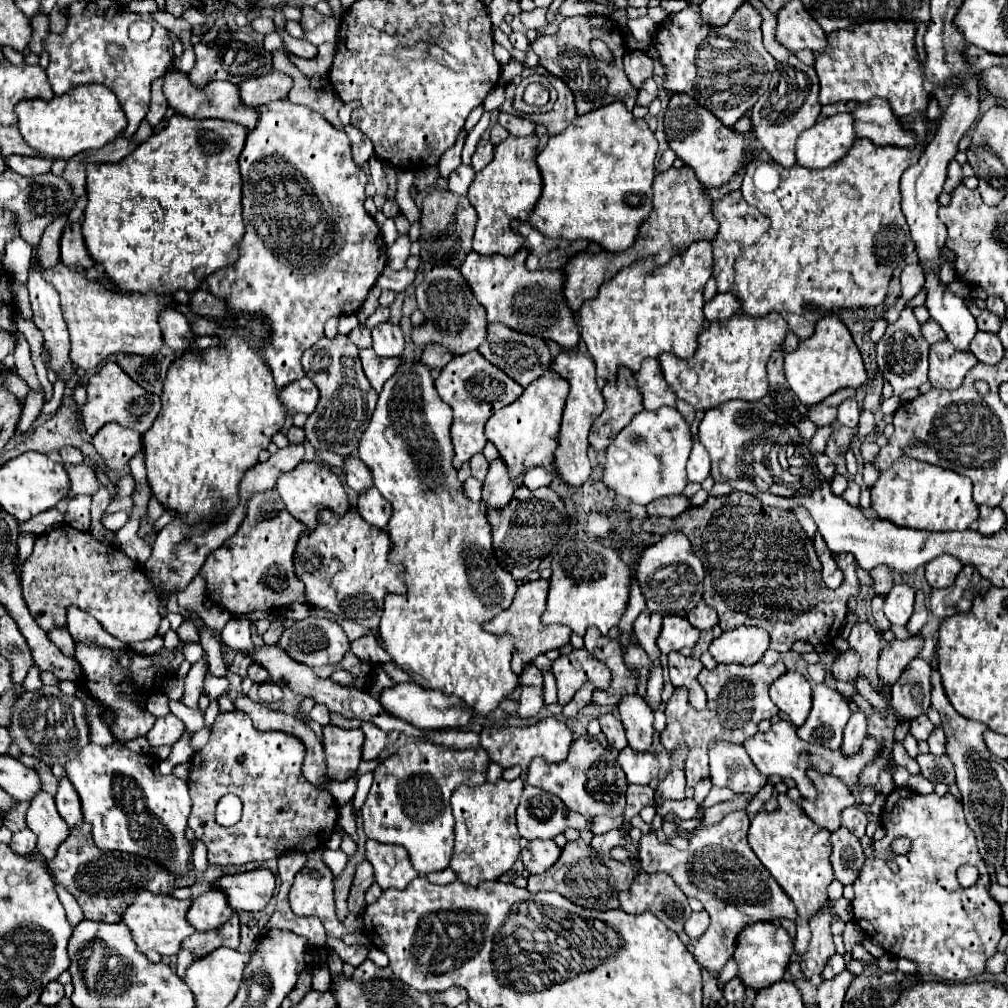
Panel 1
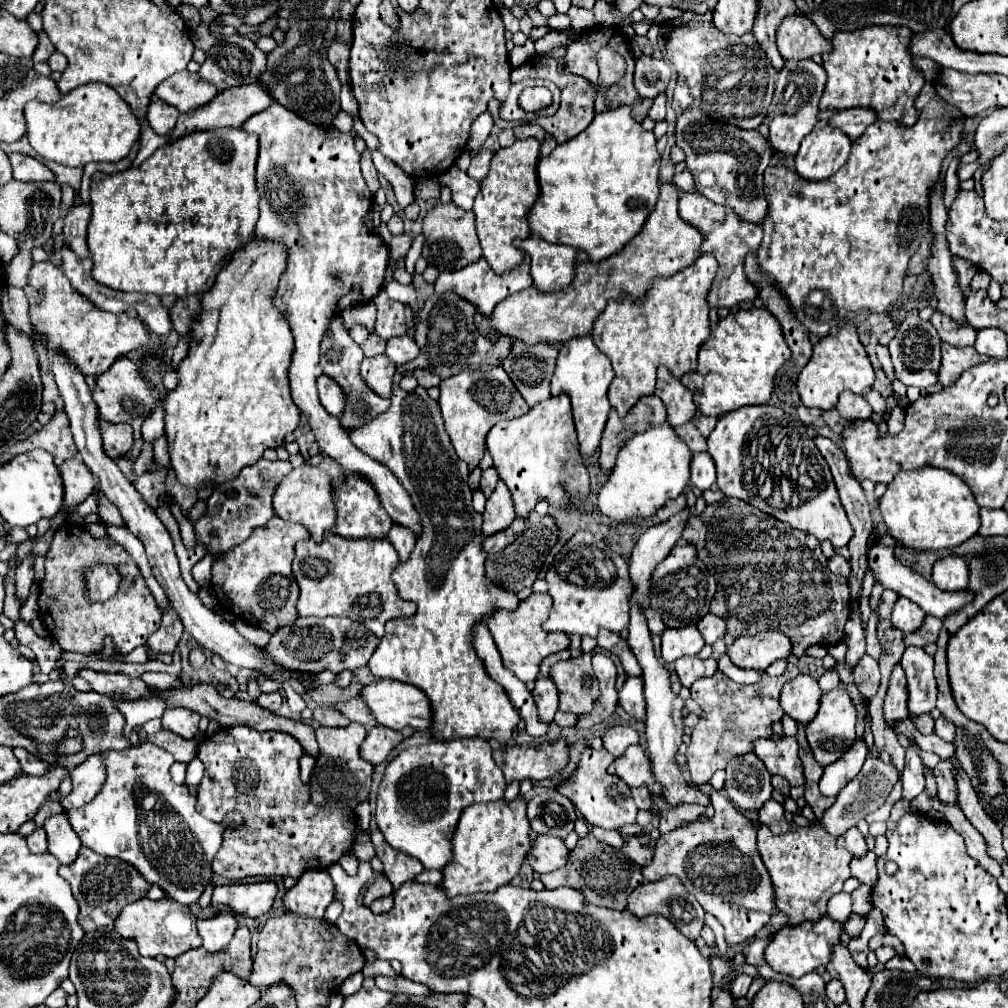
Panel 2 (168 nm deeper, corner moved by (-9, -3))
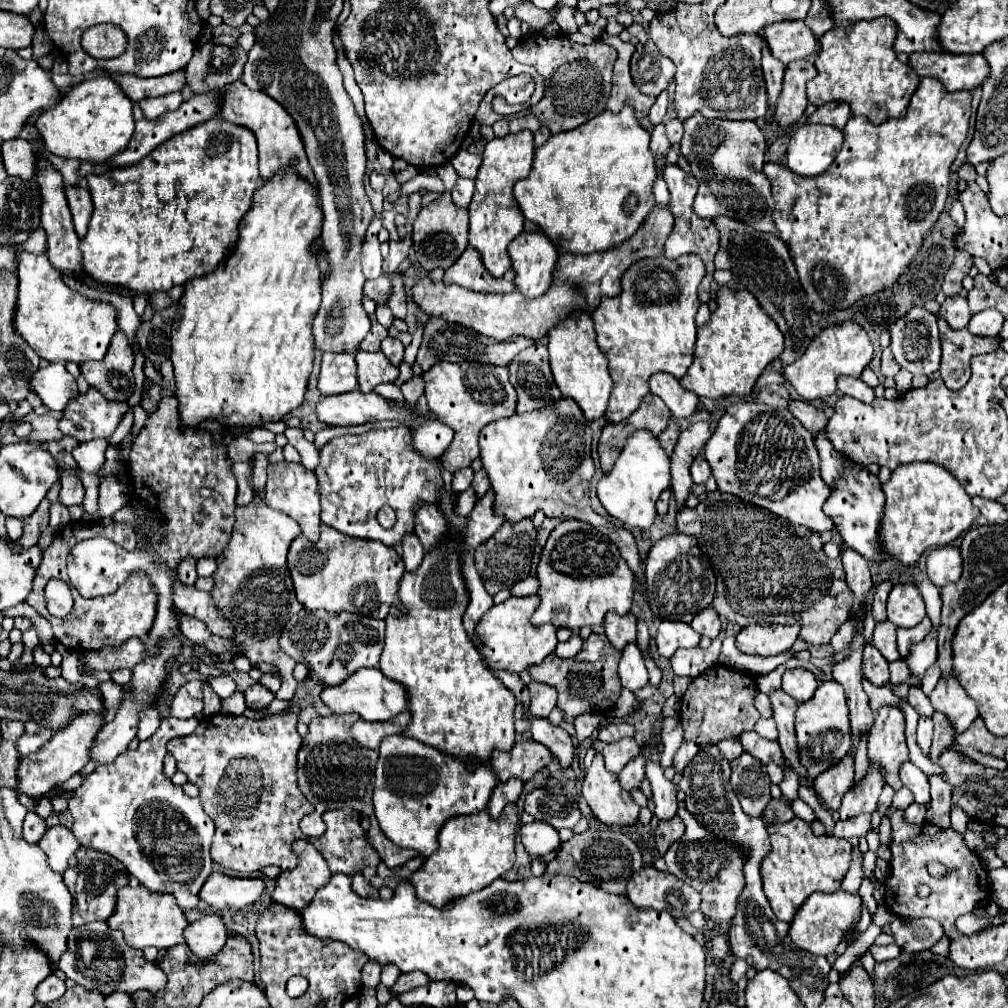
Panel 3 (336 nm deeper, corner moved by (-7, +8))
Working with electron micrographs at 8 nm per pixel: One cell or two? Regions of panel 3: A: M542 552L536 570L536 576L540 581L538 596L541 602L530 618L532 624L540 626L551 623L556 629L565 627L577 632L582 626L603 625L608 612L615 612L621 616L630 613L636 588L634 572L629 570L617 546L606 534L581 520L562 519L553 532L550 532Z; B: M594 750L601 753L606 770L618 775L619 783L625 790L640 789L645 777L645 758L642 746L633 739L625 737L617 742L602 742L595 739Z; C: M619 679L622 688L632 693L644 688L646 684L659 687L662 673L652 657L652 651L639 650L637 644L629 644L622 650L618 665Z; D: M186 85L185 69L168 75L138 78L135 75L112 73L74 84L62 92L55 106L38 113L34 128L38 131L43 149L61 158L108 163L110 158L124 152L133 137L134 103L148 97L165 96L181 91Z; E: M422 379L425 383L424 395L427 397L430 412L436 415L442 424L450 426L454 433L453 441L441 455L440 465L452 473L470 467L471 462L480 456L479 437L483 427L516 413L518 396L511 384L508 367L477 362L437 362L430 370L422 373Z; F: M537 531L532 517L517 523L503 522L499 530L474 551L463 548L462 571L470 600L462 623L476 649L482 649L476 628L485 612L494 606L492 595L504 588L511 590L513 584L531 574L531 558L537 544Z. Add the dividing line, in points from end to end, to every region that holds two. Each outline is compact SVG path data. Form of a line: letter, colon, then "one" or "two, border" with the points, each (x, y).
A: one
B: two, border (641, 755), (635, 756), (619, 774)
C: two, border (642, 652), (642, 659), (648, 671), (648, 682)
D: two, border (110, 74), (119, 87), (134, 102)
E: one
F: two, border (471, 552), (474, 568), (484, 588), (491, 595)

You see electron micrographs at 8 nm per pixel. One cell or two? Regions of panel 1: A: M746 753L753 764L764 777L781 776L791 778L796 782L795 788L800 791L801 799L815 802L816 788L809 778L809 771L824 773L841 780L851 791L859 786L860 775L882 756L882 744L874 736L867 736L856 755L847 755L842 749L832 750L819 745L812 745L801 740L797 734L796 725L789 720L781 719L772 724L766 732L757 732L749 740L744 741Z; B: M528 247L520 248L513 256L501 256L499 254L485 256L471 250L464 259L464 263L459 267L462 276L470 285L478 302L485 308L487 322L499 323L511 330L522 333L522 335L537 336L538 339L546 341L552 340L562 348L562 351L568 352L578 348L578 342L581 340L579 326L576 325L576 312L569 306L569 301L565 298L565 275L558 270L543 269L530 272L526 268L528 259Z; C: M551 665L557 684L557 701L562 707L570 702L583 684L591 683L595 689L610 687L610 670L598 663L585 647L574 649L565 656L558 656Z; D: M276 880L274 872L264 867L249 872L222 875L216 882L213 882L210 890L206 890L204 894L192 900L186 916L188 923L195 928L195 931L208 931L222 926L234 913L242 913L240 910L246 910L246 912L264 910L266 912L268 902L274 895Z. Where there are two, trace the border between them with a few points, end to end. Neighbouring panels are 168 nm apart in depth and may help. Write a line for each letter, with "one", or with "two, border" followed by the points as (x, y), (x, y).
A: one
B: one
C: one
D: two, border (212, 885), (218, 887), (225, 894), (229, 905), (235, 912)

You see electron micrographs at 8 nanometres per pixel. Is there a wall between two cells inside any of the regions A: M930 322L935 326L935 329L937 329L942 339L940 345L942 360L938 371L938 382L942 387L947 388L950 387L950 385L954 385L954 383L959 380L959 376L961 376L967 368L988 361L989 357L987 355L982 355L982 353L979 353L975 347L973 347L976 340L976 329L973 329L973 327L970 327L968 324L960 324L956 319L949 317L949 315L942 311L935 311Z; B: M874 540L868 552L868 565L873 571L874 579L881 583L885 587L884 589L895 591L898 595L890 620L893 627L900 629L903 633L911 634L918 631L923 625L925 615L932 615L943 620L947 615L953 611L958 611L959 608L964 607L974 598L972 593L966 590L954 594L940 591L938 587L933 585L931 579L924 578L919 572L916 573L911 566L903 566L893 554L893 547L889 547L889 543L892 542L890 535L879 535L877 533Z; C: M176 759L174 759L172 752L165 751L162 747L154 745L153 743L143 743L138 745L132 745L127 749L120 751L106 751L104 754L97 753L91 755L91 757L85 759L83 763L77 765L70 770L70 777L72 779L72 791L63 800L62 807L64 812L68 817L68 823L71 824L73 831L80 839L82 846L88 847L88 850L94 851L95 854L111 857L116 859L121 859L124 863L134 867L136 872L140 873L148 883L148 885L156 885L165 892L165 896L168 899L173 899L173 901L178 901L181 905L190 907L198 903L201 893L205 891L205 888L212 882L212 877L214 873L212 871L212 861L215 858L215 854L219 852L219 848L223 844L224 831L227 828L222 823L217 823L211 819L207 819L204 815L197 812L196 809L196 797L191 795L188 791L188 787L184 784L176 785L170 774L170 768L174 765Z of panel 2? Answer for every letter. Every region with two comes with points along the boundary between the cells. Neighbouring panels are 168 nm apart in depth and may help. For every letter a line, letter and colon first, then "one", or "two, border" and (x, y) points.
A: two, border (942, 342), (949, 342), (953, 346), (972, 346)
B: two, border (898, 596), (910, 599), (926, 614)
C: two, border (104, 754), (106, 779), (102, 787), (88, 802), (79, 807), (72, 807), (66, 812)

